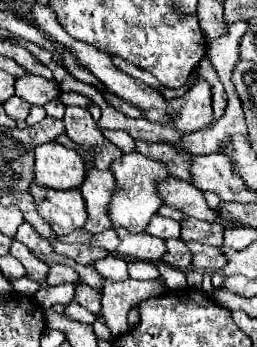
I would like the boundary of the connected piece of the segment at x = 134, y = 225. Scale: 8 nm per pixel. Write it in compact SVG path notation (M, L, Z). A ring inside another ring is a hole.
M137 151L133 153L123 153L119 159L113 161L111 165L111 173L115 175L115 193L111 197L111 203L109 203L109 219L113 223L113 229L117 227L125 227L127 231L133 231L133 233L141 233L149 219L157 213L157 209L163 205L159 195L157 195L157 185L155 185L155 179L165 179L169 177L169 171L165 169L163 163L159 161L153 161Z

